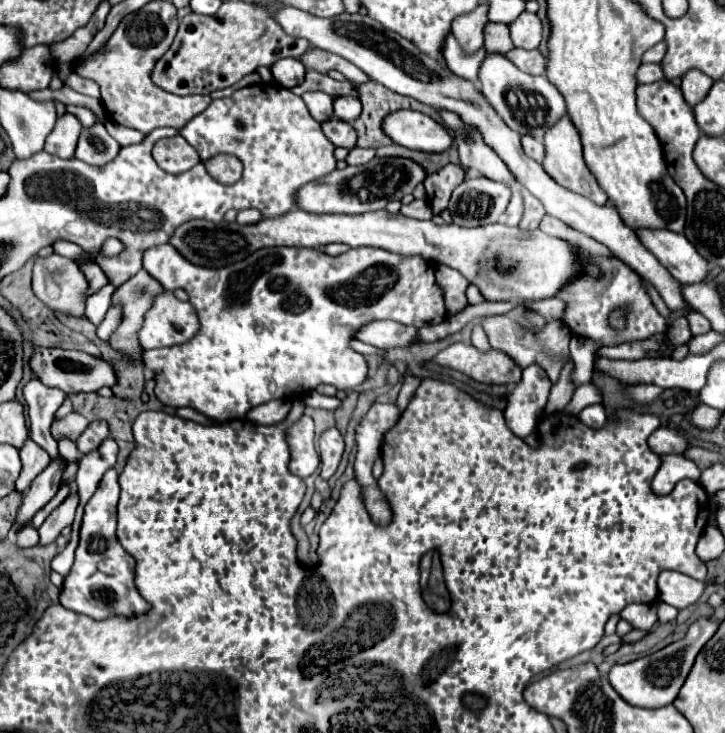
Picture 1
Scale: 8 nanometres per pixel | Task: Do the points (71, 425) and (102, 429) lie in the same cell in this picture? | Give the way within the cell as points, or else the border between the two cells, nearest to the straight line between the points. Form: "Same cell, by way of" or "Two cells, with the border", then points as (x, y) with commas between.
Two cells, with the border (76, 443), (78, 441), (78, 438), (84, 433), (84, 430), (89, 426), (89, 423)

